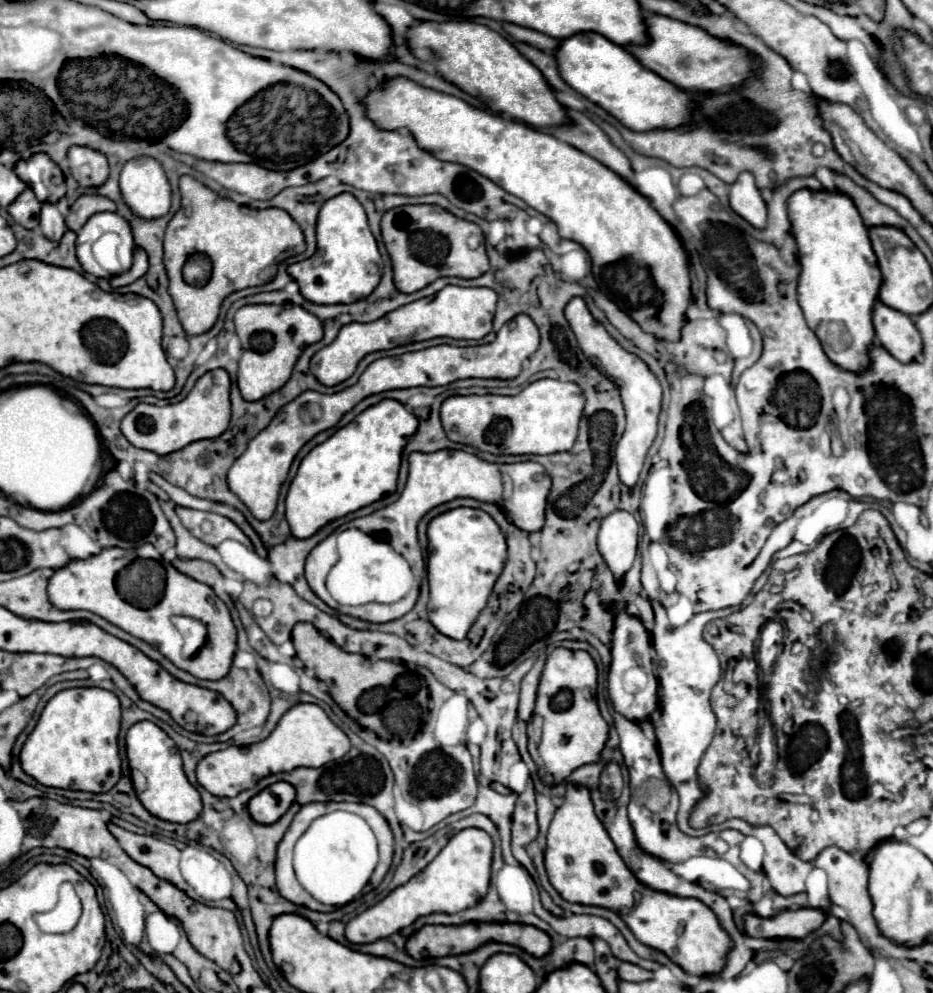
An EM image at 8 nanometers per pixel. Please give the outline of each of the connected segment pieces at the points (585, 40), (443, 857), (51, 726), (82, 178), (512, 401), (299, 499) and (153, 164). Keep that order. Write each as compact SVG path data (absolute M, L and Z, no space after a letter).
M581 32L561 40L555 58L561 78L573 90L615 116L625 128L633 128L633 132L673 128L673 124L681 124L681 120L689 116L689 92L673 88L669 80L661 80L661 76L653 76L653 72L645 72L623 46L613 44L601 34Z
M465 828L457 832L447 842L447 846L437 854L437 858L425 870L413 876L413 880L395 888L387 898L367 908L363 914L355 916L345 928L347 940L353 944L375 942L411 926L421 916L433 912L457 914L465 908L473 908L473 904L479 904L481 898L487 896L491 856L493 856L493 840L487 832L479 828Z
M73 688L57 692L41 712L35 730L19 754L23 772L49 788L109 792L121 776L117 748L121 722L119 698L101 688Z
M71 146L67 152L73 178L81 186L101 186L109 178L107 158L87 146Z
M537 380L523 388L517 396L451 396L441 406L441 422L449 440L469 444L481 452L491 454L553 454L569 450L577 440L577 426L585 406L585 394L573 382Z
M381 400L363 410L345 428L339 428L323 444L315 446L293 478L285 506L293 536L309 538L327 522L355 512L389 496L397 488L401 452L417 432L419 420L397 400Z
M141 156L129 160L121 170L121 192L129 208L149 220L165 216L171 208L171 186L159 160Z

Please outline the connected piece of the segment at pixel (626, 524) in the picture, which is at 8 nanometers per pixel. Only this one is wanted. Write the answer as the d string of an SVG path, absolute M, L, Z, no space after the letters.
M617 510L603 518L597 544L615 578L621 578L631 568L637 554L637 538L639 524L629 512Z

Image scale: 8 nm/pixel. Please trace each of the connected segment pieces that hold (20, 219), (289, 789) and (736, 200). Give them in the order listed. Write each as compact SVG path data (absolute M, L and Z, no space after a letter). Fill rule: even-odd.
M25 188L25 192L21 192L21 196L17 196L17 200L13 200L13 204L9 206L9 214L13 216L13 220L29 230L39 226L39 210L41 202L33 196L31 188Z
M277 782L249 800L249 814L259 824L273 824L287 812L293 800L295 788L287 782Z
M749 172L739 174L737 182L733 182L729 186L729 200L731 200L731 208L745 218L751 226L755 228L765 228L765 220L767 220L767 206L765 200L761 198L759 188L755 186L755 180Z

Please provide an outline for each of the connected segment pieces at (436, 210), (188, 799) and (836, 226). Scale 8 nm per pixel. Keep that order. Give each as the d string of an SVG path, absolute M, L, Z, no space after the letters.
M399 206L387 210L381 218L381 234L391 254L395 286L401 292L415 292L441 276L477 278L489 270L485 236L473 222L453 216L439 206Z
M137 722L127 732L127 758L129 768L139 770L147 778L147 788L139 792L141 804L157 818L175 822L175 824L189 824L201 814L201 796L199 792L189 784L181 756L177 752L175 742L153 722Z
M799 190L789 198L789 218L791 218L791 232L793 238L797 242L799 248L799 264L801 264L801 274L799 274L799 288L797 288L797 296L799 296L799 306L803 308L805 320L809 324L809 328L813 328L813 332L817 332L817 338L821 340L821 346L825 348L825 354L829 356L829 360L833 364L837 364L841 370L847 372L865 372L865 368L869 368L869 348L873 348L873 338L875 338L875 328L873 328L873 308L875 302L879 298L879 288L881 288L881 270L877 268L877 258L875 252L871 248L869 242L869 232L853 204L853 200L849 200L849 196L841 194L841 192L813 192L813 190Z

